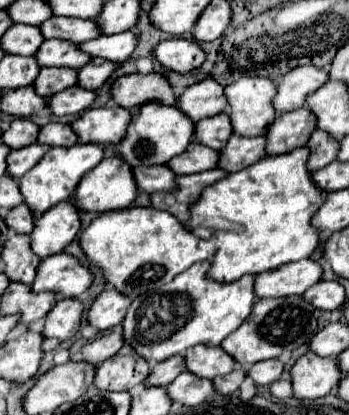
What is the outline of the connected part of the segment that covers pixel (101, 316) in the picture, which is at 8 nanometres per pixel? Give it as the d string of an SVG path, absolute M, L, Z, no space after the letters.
M107 287L93 299L91 309L87 311L87 323L97 331L107 331L123 321L129 303L129 297Z

